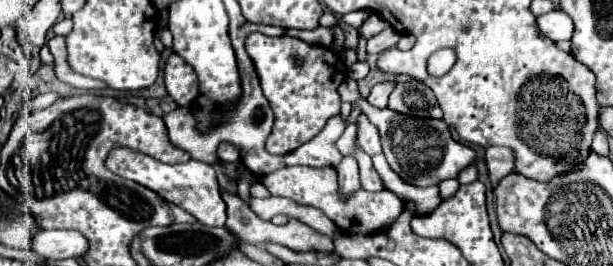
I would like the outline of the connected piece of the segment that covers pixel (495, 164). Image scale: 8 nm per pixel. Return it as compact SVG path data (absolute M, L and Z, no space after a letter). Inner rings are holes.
M492 146L486 150L486 166L488 166L490 180L496 186L500 178L504 178L514 170L514 152L510 148Z

